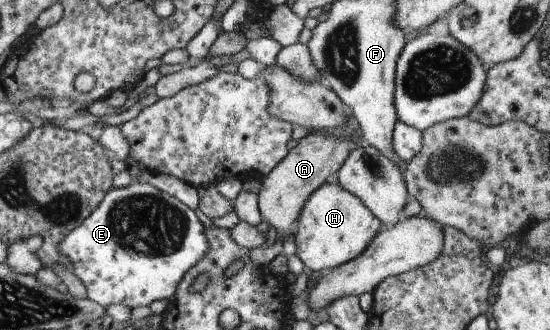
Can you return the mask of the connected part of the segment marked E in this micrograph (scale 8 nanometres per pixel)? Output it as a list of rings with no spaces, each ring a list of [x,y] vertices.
[[[132,179],[126,187],[107,191],[95,210],[61,238],[57,252],[71,263],[73,274],[85,288],[86,298],[104,309],[111,304],[122,304],[132,309],[149,306],[153,300],[171,300],[183,274],[207,252],[207,240],[202,228],[194,210],[177,198],[148,183]]]

